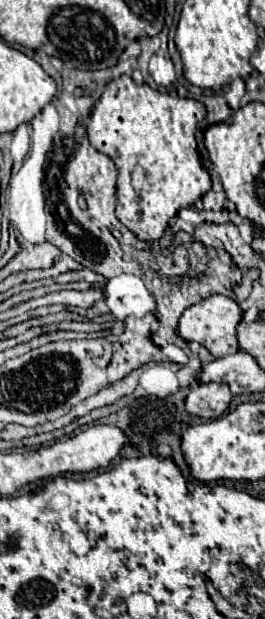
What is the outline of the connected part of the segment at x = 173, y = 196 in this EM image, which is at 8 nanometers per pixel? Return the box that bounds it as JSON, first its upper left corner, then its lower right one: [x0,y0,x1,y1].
[87,75,211,241]

